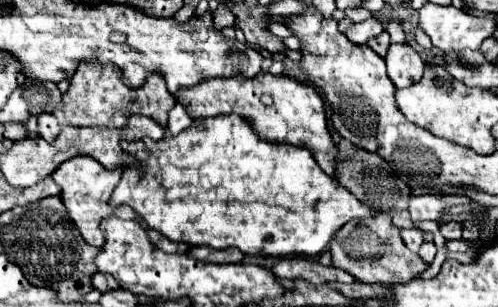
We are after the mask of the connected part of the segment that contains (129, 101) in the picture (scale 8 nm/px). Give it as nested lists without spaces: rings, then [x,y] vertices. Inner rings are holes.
[[[92,57],[83,61],[75,75],[71,77],[69,89],[63,93],[61,105],[51,113],[39,115],[39,135],[47,141],[53,141],[59,135],[59,125],[71,125],[71,127],[125,127],[127,117],[133,113],[145,115],[153,121],[157,121],[161,127],[167,127],[167,113],[175,105],[175,97],[167,91],[165,79],[159,73],[149,73],[145,83],[139,89],[127,87],[123,83],[121,73],[114,67],[110,67],[107,58]]]

